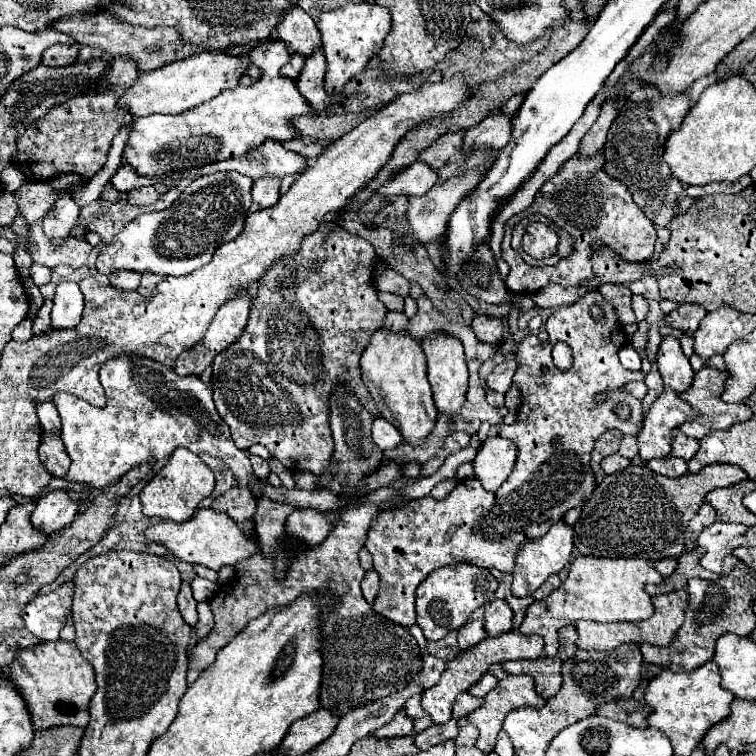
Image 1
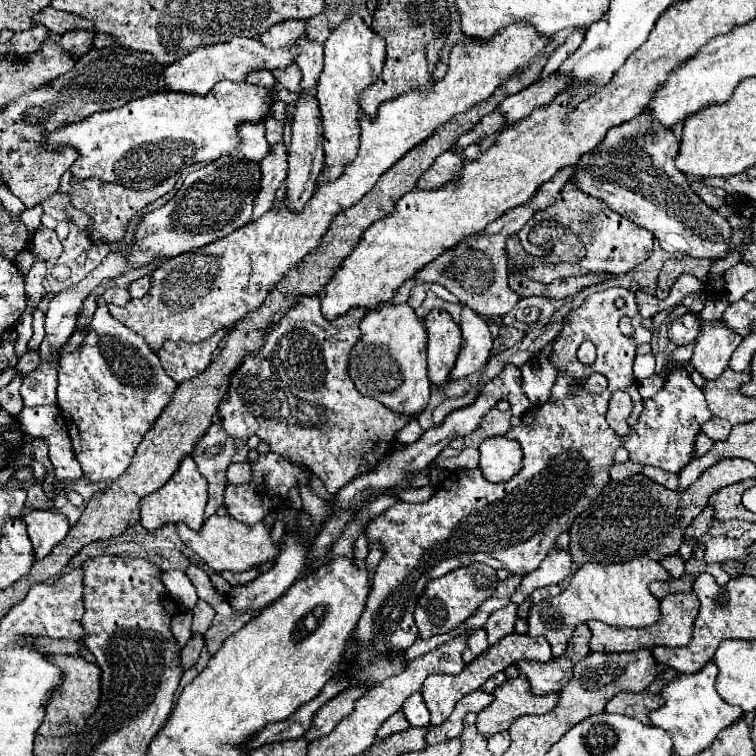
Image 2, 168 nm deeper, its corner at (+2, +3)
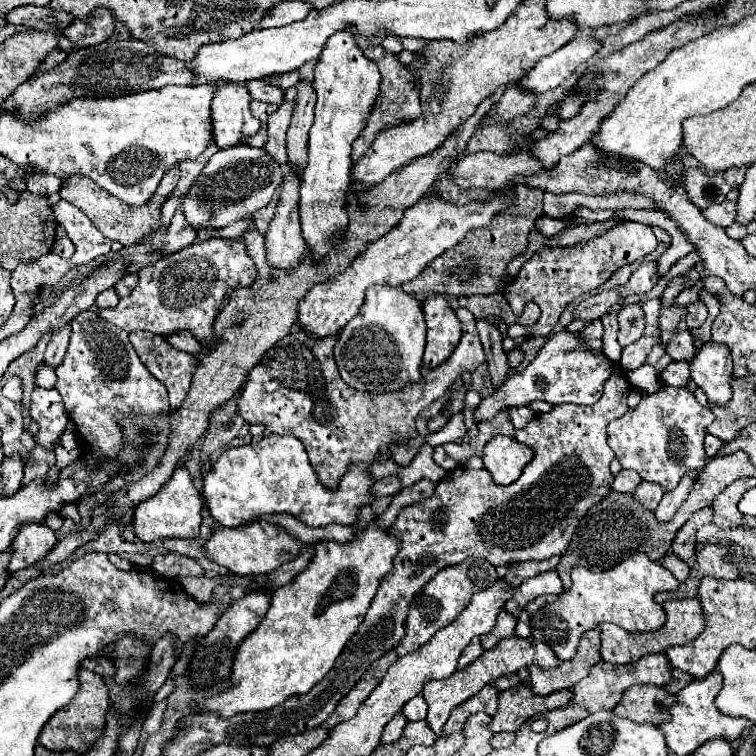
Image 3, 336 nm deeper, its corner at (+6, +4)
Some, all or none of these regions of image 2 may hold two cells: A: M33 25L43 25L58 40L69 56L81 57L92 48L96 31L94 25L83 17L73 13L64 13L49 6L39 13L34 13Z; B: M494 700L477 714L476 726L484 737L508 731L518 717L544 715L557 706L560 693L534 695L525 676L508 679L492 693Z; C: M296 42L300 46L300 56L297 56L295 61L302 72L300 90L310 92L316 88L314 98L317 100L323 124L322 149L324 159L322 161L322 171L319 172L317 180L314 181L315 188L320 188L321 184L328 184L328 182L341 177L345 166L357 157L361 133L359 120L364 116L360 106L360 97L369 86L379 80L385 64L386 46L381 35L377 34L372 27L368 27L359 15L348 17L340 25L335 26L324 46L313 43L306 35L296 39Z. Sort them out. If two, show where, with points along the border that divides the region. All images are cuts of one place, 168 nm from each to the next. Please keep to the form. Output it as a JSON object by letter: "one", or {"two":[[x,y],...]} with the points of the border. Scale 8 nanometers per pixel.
{"A":{"two":[[93,31],[85,28],[72,29],[56,37]]},"B":"one","C":{"two":[[324,46],[323,66],[316,88]]}}

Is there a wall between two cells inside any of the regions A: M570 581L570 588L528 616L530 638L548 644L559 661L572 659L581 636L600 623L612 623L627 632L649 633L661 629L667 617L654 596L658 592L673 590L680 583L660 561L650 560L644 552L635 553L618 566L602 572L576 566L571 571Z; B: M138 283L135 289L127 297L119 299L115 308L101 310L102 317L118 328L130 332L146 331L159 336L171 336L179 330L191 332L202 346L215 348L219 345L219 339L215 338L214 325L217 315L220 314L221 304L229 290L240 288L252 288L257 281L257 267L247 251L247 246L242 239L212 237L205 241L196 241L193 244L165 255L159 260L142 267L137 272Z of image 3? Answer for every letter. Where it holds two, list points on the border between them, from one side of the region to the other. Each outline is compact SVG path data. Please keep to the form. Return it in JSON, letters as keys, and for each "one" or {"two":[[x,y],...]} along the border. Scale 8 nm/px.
{"A":"one","B":"one"}

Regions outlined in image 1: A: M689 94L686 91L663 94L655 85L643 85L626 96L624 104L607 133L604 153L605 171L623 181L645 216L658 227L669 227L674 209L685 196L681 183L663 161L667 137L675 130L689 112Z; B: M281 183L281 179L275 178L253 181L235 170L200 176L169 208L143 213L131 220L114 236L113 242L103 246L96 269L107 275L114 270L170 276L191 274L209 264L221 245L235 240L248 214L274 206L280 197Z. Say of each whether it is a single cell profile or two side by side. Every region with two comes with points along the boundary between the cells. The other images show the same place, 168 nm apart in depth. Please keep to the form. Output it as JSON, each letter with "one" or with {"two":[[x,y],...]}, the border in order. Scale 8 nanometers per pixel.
{"A":"one","B":{"two":[[253,181],[250,187],[251,203],[247,211],[248,213]]}}

